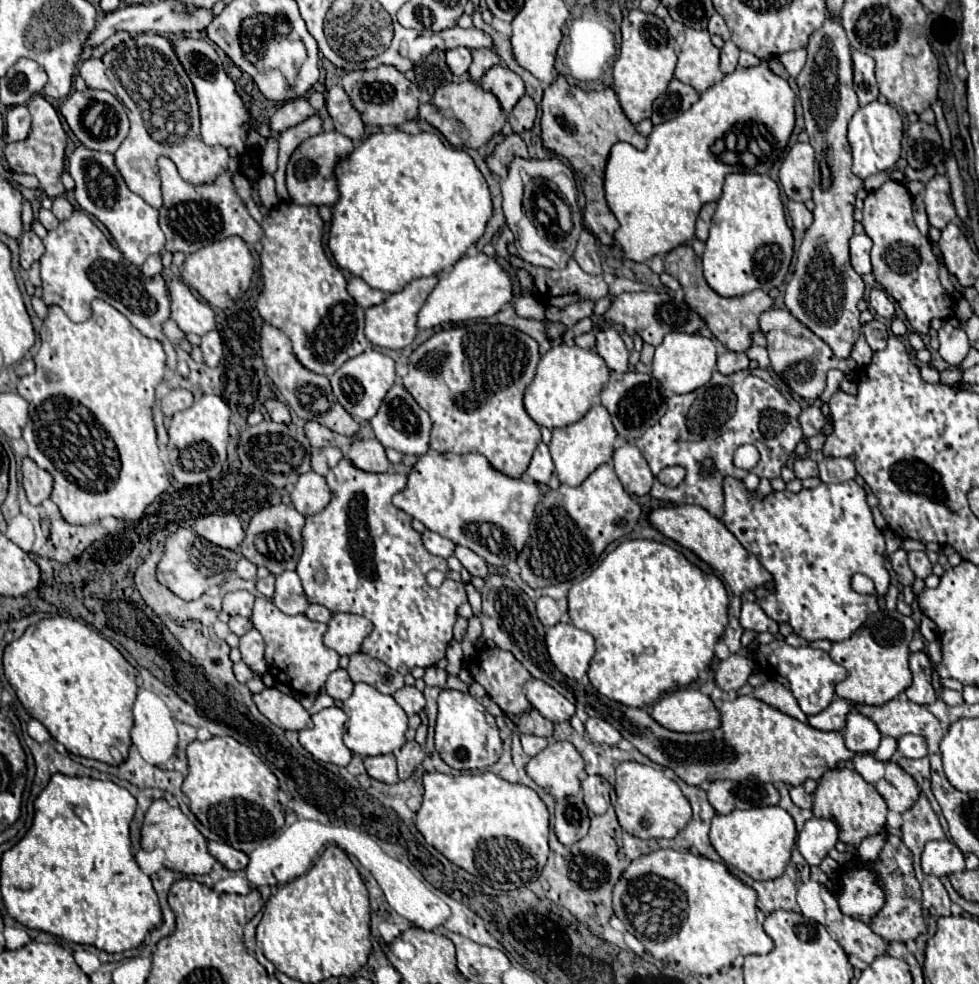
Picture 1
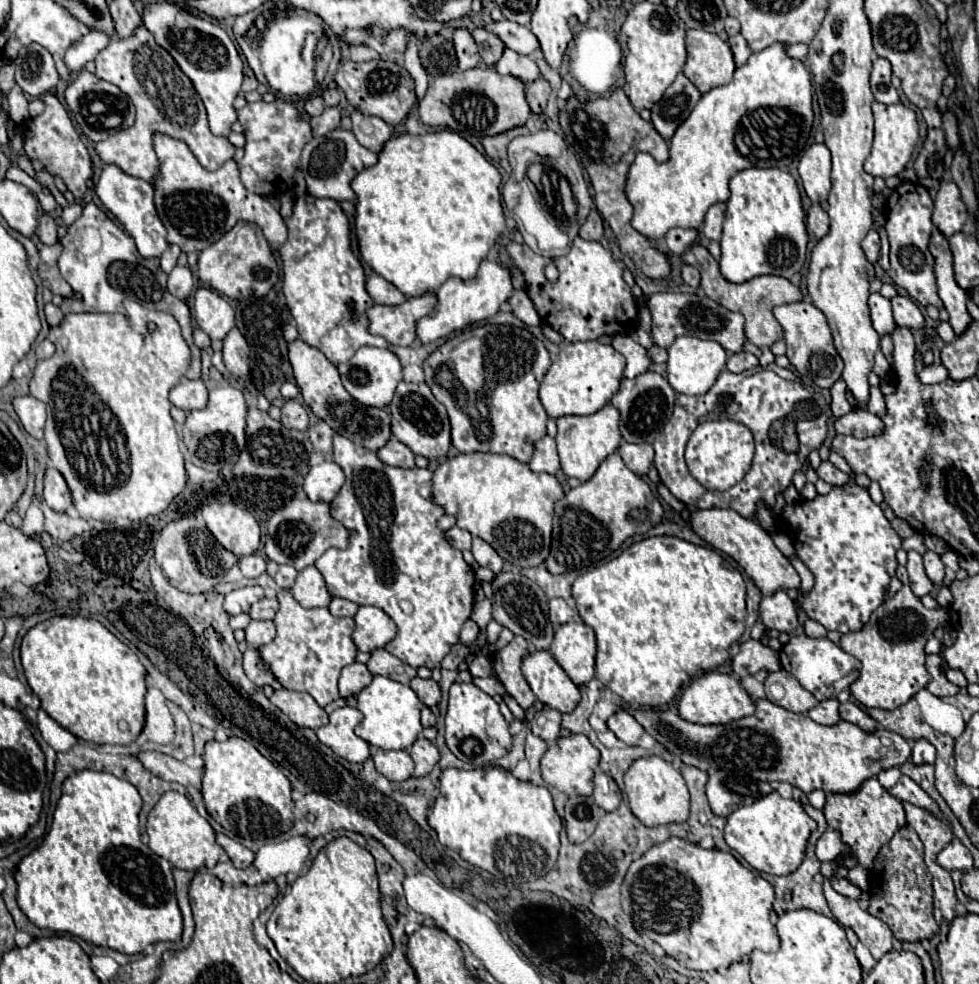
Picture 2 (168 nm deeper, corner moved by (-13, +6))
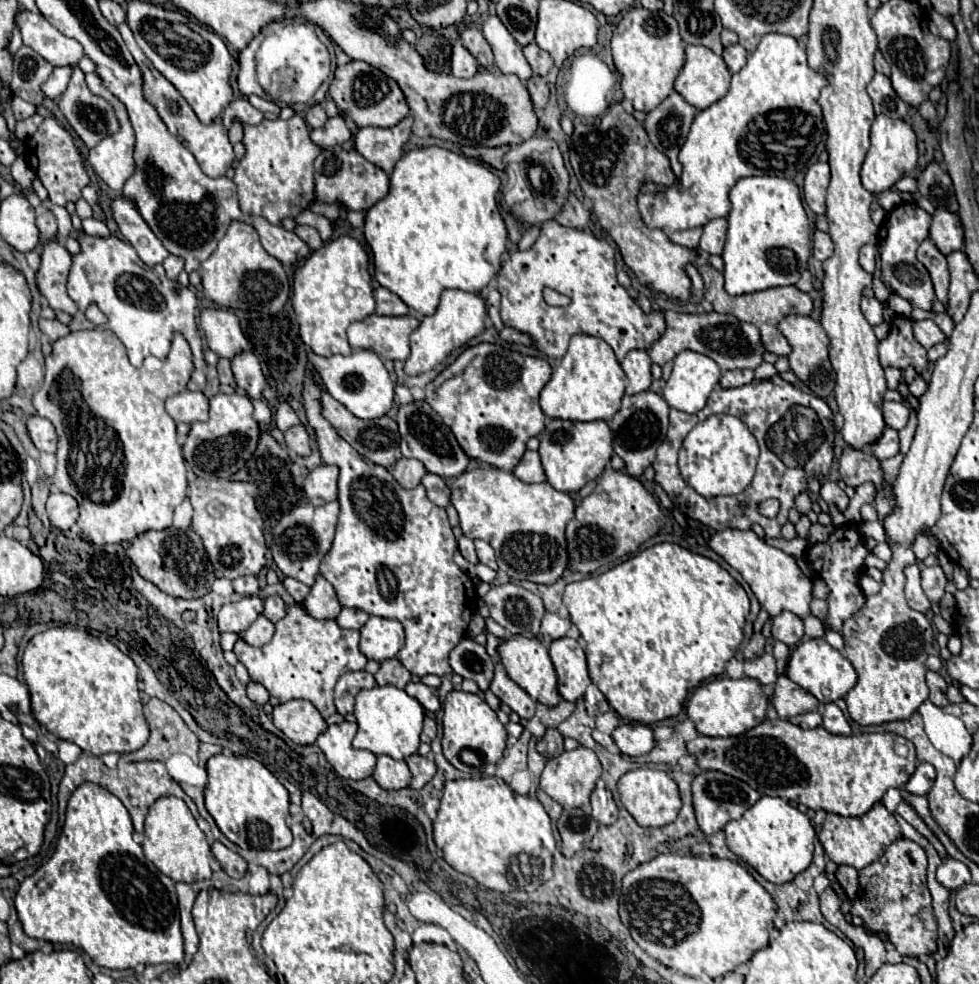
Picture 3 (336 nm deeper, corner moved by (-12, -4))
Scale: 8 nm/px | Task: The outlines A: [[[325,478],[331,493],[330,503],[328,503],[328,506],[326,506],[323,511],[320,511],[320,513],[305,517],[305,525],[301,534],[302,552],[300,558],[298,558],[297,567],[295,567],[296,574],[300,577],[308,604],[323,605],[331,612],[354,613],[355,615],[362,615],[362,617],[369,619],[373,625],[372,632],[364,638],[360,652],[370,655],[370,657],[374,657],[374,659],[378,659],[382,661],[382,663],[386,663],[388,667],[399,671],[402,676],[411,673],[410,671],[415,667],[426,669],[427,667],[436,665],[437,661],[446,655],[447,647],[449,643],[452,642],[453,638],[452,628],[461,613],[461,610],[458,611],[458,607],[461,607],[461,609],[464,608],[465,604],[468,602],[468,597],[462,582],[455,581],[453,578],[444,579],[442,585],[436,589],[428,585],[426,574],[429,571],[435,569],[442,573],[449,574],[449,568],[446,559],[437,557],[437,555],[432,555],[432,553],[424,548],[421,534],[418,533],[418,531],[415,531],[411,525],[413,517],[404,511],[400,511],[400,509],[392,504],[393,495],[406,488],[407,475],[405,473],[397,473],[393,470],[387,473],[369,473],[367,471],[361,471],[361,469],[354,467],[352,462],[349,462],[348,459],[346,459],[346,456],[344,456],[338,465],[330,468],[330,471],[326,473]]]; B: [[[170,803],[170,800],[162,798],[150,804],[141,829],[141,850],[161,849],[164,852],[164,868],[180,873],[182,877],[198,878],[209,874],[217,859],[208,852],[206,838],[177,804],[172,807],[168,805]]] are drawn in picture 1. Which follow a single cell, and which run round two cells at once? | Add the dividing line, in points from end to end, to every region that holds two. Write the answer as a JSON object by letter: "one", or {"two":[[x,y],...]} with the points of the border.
{"A":"one","B":"one"}

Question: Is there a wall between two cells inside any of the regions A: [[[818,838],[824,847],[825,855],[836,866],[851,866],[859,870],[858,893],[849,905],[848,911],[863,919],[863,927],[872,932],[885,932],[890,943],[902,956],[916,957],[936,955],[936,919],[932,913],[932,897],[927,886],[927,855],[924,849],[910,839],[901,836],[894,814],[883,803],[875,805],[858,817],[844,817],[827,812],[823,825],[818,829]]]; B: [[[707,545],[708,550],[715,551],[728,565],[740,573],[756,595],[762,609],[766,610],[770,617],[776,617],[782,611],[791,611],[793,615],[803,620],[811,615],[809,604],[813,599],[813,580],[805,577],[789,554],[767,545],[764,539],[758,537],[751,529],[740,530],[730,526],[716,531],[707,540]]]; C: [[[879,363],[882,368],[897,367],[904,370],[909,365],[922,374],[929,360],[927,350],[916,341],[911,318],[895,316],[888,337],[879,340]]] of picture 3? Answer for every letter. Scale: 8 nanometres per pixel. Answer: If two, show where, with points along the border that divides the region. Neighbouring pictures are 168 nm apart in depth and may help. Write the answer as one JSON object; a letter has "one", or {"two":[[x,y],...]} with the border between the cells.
{"A":{"two":[[901,837],[894,840],[874,862],[859,870]]},"B":"one","C":"one"}

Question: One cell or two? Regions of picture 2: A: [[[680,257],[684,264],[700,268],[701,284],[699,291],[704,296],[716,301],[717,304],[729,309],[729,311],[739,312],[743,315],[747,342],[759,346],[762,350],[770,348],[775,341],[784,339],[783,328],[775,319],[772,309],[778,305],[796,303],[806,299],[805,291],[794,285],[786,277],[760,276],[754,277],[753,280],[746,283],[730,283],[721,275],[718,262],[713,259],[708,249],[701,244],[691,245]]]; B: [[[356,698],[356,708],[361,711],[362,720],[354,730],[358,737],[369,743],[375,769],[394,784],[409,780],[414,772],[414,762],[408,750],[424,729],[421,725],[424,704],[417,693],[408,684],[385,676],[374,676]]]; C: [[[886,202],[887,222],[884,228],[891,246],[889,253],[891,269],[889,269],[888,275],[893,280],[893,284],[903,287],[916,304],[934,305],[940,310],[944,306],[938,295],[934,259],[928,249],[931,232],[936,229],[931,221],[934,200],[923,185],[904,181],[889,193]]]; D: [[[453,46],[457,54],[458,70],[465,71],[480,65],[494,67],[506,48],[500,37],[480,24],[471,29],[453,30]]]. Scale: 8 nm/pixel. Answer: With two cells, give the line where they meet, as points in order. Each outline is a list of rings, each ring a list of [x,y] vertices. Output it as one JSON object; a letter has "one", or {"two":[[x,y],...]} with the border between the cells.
{"A":"one","B":{"two":[[371,747],[373,745],[385,749],[407,750]]},"C":"one","D":{"two":[[470,29],[470,35],[477,45],[478,55],[482,64]]}}

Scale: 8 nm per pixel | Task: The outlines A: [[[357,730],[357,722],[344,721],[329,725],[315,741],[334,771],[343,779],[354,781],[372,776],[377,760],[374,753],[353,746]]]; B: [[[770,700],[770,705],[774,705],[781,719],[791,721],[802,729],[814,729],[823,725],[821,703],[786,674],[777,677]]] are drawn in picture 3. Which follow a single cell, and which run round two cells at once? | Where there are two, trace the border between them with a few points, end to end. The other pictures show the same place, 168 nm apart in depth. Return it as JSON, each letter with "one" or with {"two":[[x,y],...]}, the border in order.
{"A":"one","B":{"two":[[819,711],[803,712],[791,716],[787,720]]}}

